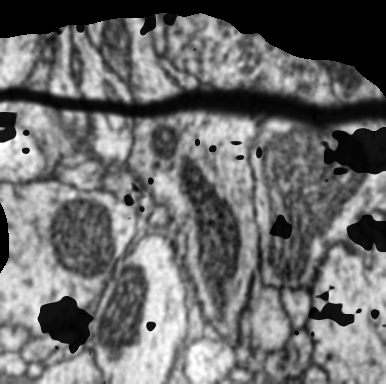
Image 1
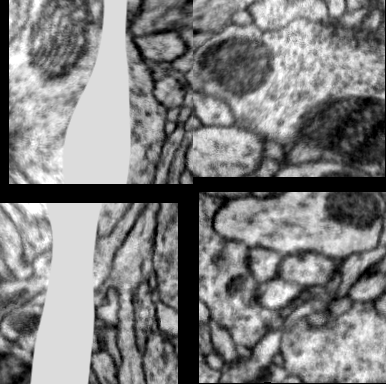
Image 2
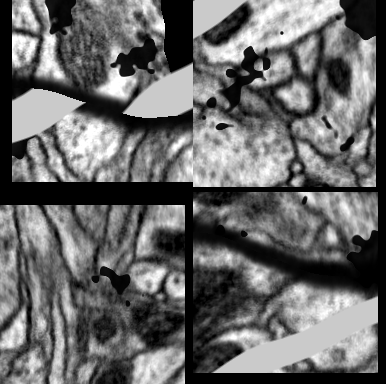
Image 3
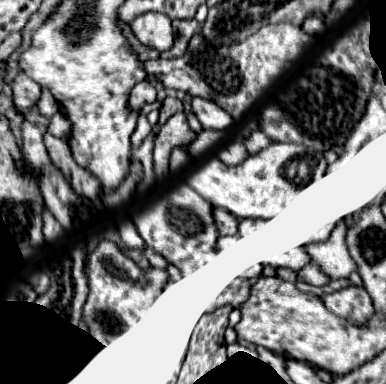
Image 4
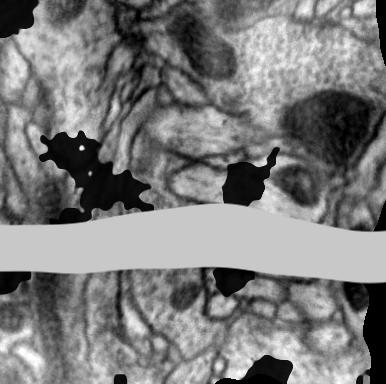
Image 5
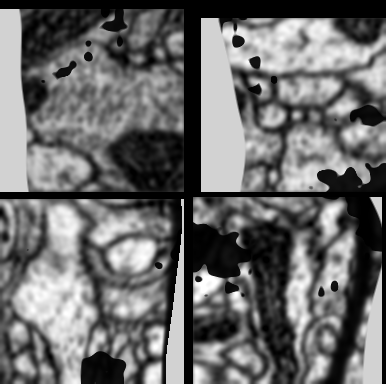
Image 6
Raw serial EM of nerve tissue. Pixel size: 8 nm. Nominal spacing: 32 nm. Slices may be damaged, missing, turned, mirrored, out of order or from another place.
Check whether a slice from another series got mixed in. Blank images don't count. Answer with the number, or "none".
1

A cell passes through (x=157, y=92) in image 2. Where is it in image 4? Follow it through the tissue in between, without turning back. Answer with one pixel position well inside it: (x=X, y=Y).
(x=143, y=93)

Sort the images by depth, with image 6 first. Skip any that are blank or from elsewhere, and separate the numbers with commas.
6, 4, 5, 3, 2

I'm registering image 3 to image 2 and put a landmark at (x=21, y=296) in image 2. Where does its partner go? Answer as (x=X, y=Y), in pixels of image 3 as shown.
(x=107, y=296)

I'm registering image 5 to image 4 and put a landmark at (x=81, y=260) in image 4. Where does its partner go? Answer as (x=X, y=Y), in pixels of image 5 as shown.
(x=78, y=341)

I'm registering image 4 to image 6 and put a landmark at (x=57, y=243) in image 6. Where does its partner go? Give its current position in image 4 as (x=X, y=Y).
(x=82, y=15)

